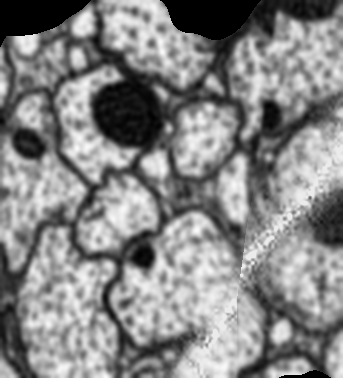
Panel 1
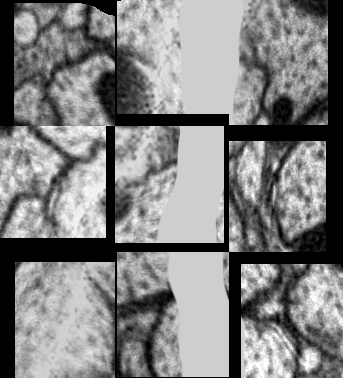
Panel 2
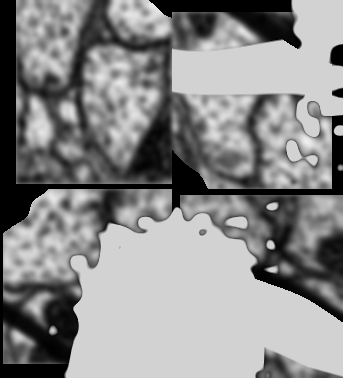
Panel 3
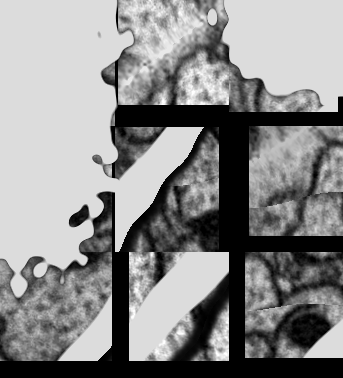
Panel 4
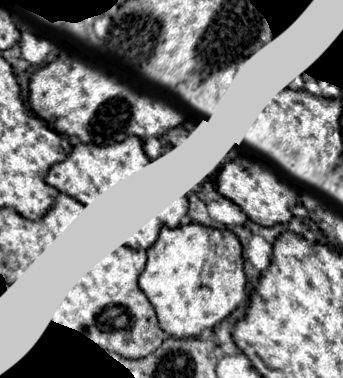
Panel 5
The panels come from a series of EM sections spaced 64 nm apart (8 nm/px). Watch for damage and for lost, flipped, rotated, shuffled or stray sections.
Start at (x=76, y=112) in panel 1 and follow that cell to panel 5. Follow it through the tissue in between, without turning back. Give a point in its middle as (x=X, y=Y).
(x=195, y=279)

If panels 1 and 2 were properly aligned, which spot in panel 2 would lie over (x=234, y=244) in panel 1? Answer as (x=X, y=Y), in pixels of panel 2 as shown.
(x=242, y=220)

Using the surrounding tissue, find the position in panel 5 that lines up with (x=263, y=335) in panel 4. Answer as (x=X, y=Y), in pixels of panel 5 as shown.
(x=72, y=151)

